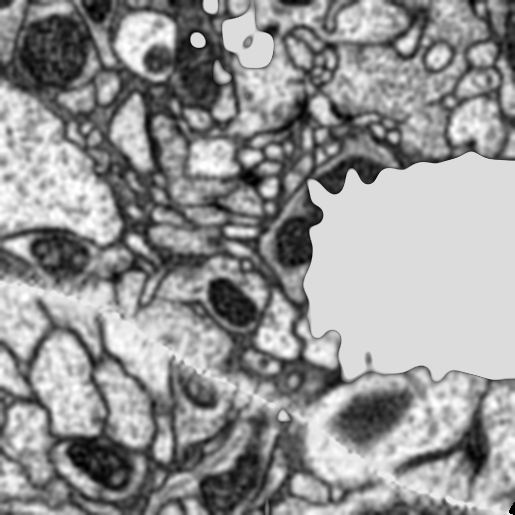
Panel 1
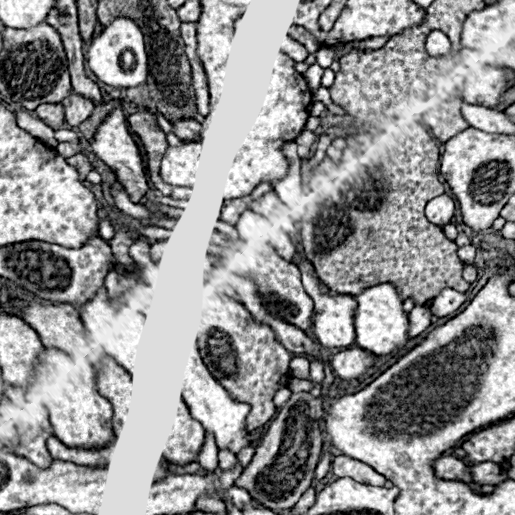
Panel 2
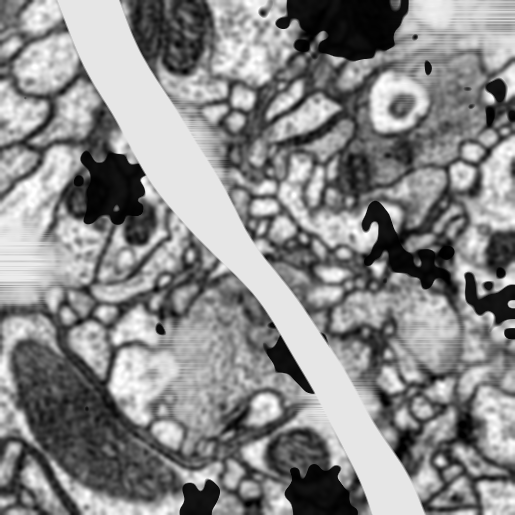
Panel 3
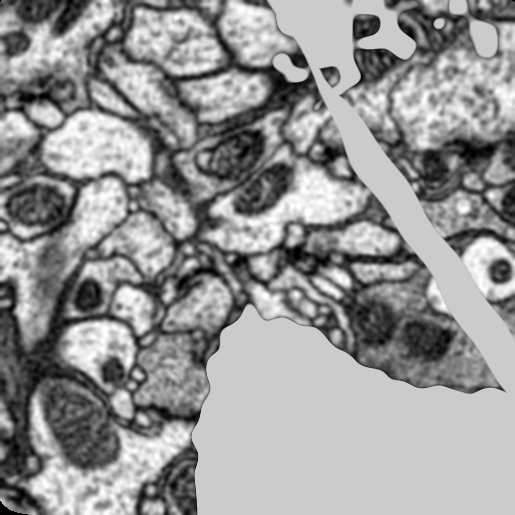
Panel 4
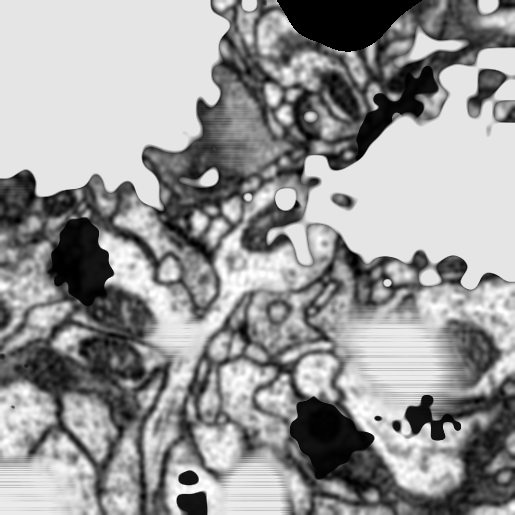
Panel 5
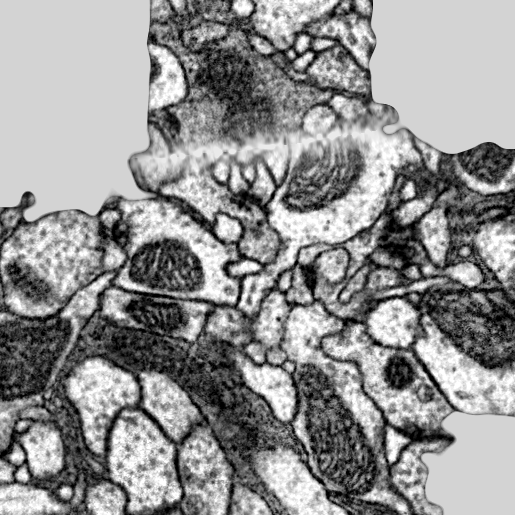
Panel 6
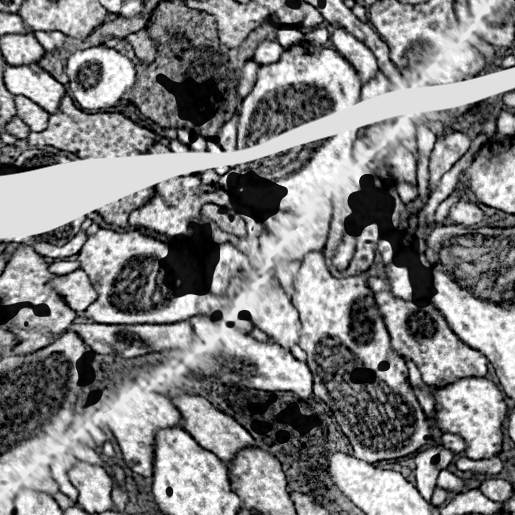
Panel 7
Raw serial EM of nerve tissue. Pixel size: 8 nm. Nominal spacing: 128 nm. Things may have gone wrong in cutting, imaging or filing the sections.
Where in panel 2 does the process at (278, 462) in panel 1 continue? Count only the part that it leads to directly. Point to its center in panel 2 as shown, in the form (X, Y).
(323, 467)

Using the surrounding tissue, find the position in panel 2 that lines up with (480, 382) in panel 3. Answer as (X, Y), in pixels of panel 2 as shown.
(456, 38)

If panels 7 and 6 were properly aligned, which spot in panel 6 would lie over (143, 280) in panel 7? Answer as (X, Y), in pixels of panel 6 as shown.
(166, 252)

